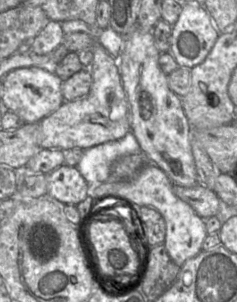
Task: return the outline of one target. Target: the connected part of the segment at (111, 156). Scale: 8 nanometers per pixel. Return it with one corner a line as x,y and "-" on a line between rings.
130,131
121,139
85,149
76,167
89,185
100,184
110,179
111,167
116,160
140,152
140,145

